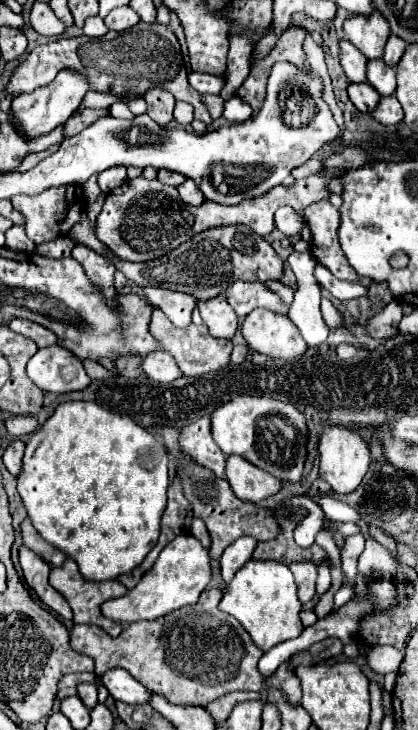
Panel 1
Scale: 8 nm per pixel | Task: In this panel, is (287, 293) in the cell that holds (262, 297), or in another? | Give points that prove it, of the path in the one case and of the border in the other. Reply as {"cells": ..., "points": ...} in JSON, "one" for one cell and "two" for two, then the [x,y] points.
{"cells":"two","points":[[264,283],[264,286],[270,292],[274,292],[282,300],[282,304],[289,307]]}

